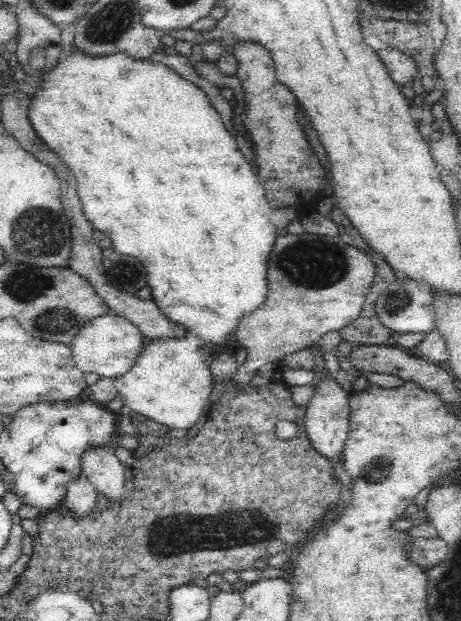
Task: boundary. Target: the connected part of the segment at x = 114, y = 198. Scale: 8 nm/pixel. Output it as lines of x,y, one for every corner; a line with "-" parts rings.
80,51
70,52
68,56
59,58
56,66
47,71
46,78
42,78
40,82
42,88
34,91
32,104
29,104
29,121
41,141
49,146
74,174
85,217
96,230
110,240
114,251
136,257
142,263
147,274
146,284
150,287
151,299
164,318
198,335
207,351
224,344
230,347
228,342
237,329
237,323
244,315
249,315
260,307
267,297
268,259
279,236
276,234
278,228
271,222
274,213
268,207
264,187
256,181
252,165
238,149
233,133
226,129
222,117
212,107
206,93
162,64
152,63
150,59
136,60
123,52
104,56
85,55

